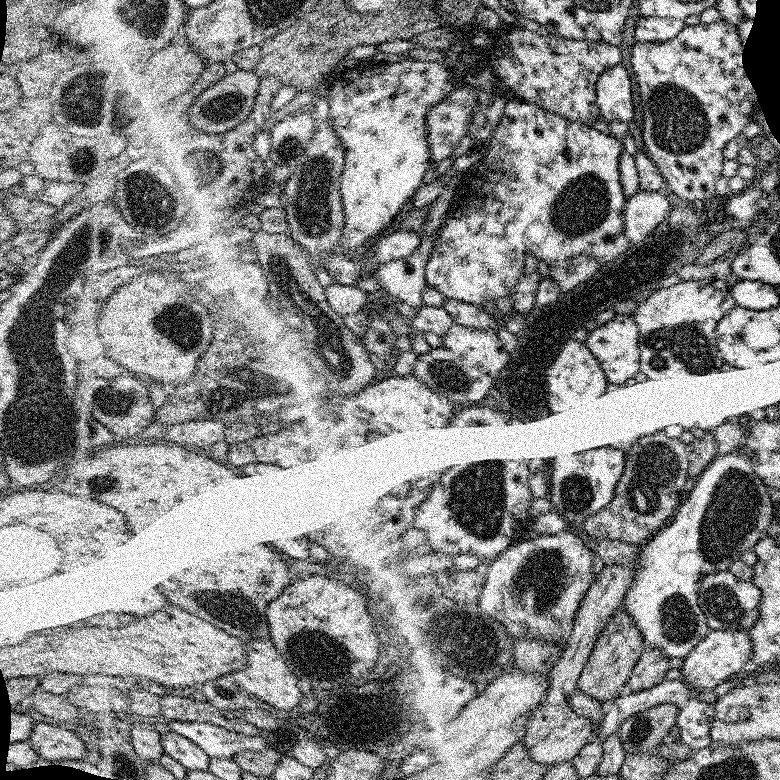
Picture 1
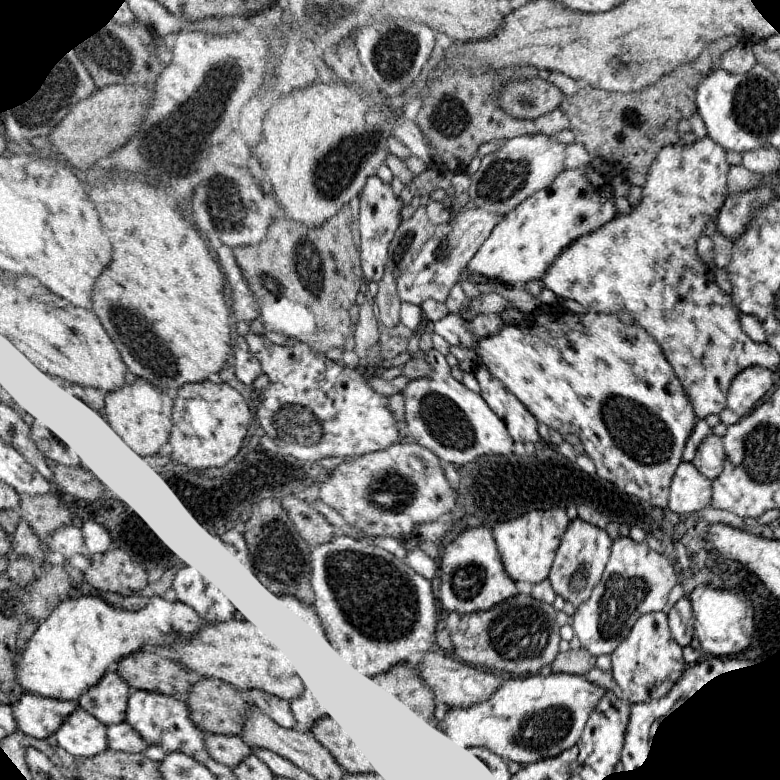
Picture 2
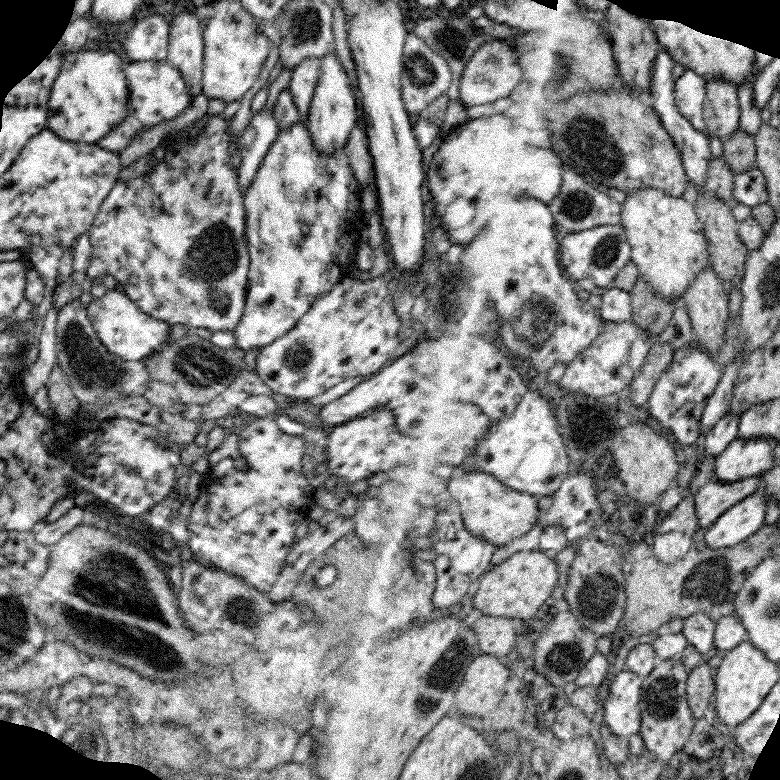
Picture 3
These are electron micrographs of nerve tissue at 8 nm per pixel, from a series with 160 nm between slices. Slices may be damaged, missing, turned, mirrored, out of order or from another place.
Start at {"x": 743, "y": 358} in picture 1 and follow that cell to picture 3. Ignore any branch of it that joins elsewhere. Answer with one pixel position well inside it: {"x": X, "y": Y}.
{"x": 491, "y": 75}

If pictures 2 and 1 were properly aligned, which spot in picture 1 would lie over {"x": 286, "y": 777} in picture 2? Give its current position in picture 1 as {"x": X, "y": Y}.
{"x": 614, "y": 730}

